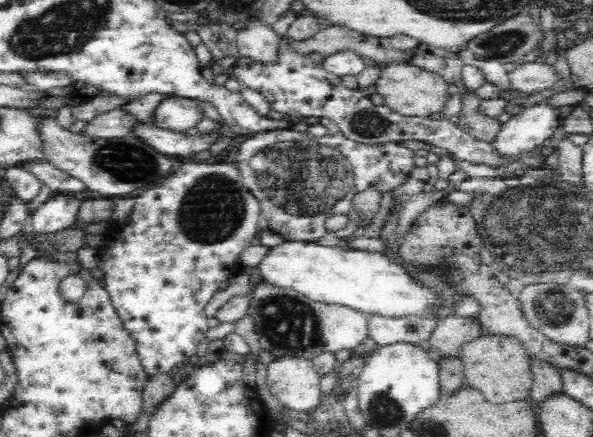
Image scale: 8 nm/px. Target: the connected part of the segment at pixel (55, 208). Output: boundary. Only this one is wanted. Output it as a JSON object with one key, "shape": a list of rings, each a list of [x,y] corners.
{"shape":[[[55,194],[32,212],[28,228],[35,234],[35,239],[69,228],[77,221],[81,203],[75,197]]]}

